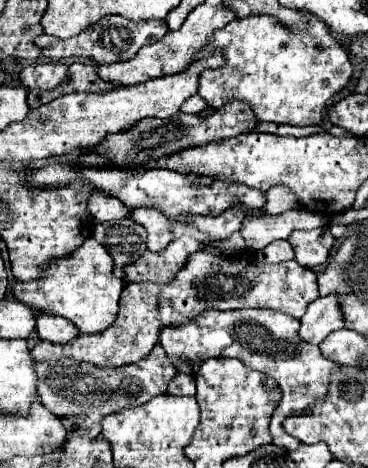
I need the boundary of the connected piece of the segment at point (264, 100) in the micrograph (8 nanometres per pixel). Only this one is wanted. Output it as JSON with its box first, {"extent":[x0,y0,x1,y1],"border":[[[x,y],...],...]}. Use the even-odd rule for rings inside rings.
{"extent":[194,17,352,125],"border":[[[248,17],[228,23],[224,29],[212,35],[212,41],[196,51],[194,61],[208,59],[220,53],[224,65],[218,69],[206,69],[200,75],[198,95],[210,107],[222,107],[230,101],[244,101],[250,105],[258,121],[270,123],[288,123],[288,125],[320,125],[326,113],[328,101],[350,81],[352,63],[348,61],[346,51],[338,45],[338,41],[330,35],[326,23],[318,17],[310,17],[310,27],[304,31],[288,31],[272,17]]]}

